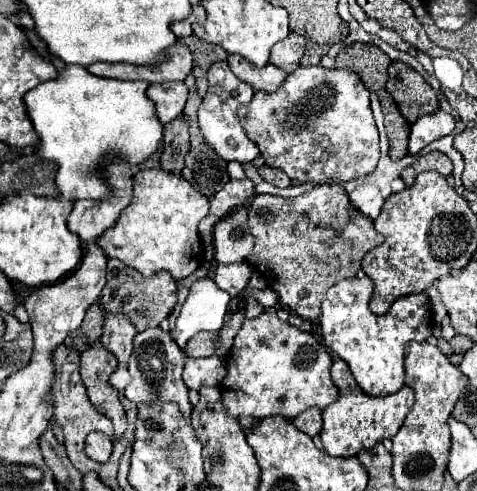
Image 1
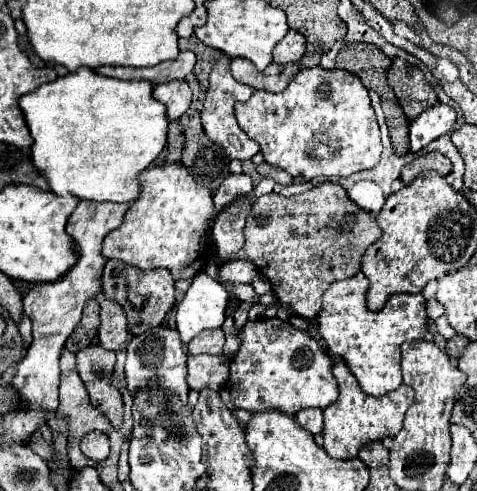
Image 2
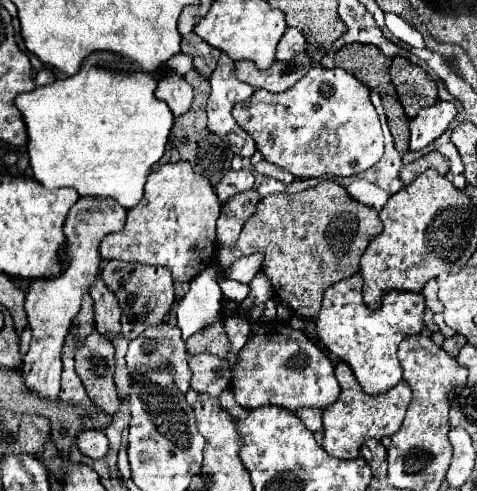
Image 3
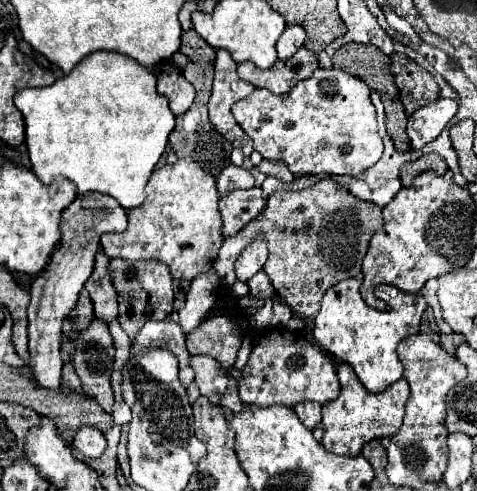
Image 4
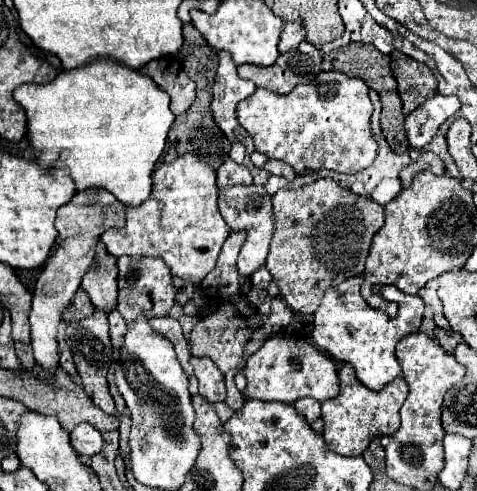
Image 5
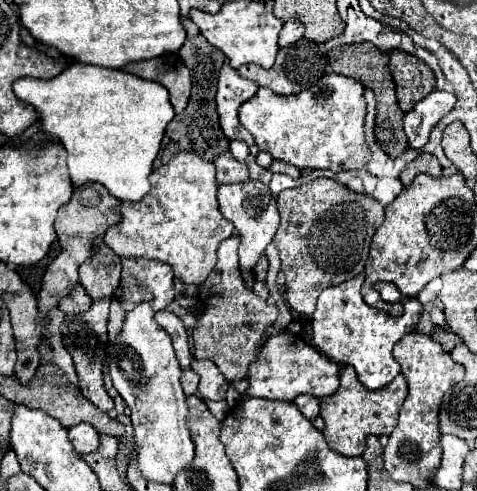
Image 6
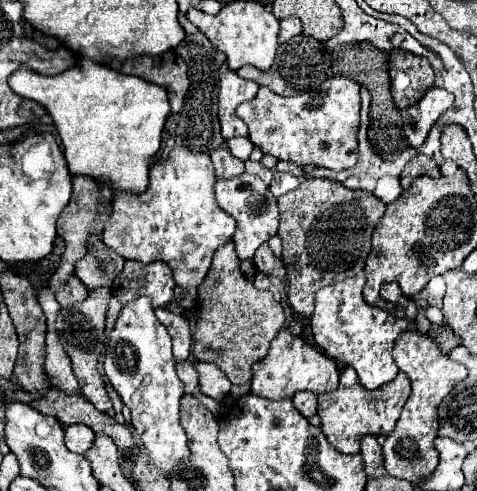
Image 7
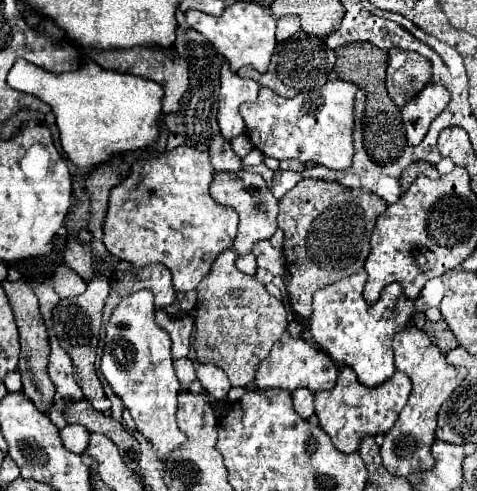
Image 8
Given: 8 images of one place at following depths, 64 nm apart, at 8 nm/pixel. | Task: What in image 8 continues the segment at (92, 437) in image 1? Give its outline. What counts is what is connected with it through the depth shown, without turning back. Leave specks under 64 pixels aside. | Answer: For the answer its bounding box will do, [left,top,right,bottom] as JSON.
[60,424,90,454]

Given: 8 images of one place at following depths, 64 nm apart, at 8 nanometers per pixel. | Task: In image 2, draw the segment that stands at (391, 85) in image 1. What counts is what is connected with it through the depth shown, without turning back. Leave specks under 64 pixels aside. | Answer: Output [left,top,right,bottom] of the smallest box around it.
[388,58,438,120]

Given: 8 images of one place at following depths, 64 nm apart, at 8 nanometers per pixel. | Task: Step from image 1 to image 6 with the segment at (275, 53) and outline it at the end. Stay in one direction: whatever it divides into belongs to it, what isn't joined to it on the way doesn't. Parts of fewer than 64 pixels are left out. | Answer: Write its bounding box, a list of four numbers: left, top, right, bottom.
[280,20,304,48]

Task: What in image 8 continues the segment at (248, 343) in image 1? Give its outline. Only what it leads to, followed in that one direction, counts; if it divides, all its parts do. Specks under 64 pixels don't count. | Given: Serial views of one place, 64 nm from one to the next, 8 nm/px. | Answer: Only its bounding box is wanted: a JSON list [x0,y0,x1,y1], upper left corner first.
[254,332,338,392]

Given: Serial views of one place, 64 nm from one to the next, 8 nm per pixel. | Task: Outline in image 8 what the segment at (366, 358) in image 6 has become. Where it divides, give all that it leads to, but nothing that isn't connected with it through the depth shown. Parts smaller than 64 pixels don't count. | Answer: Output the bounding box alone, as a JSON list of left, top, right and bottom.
[310,270,414,386]

